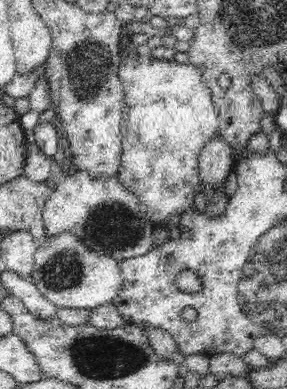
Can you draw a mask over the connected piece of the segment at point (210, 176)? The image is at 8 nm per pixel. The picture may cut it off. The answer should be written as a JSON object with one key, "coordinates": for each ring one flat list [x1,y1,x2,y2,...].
{"coordinates":[[216,135,209,139,198,157,201,190,205,185,210,185,214,190,222,188,228,176,234,172,235,158,226,138]]}

